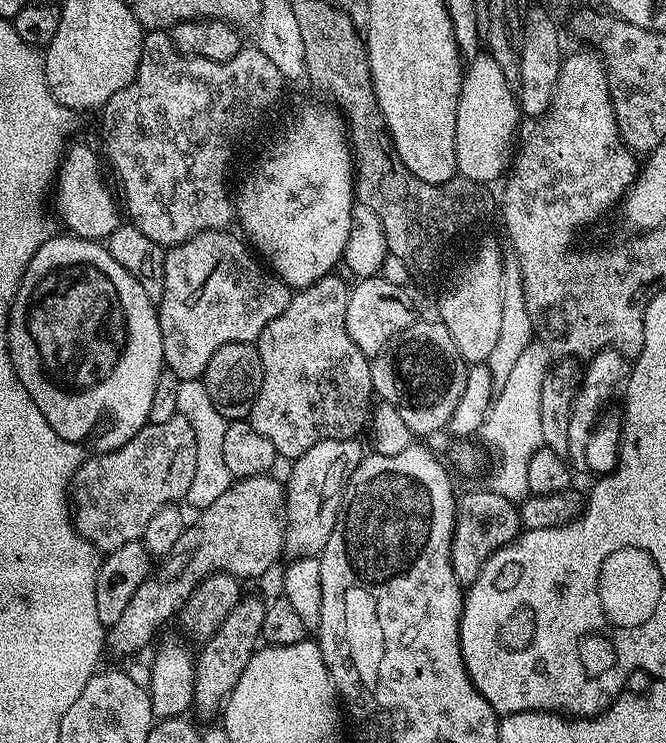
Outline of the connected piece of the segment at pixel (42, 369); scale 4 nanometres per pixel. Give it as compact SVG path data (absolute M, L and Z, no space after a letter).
M71 234L53 235L39 250L30 258L30 266L26 266L26 274L18 286L18 294L12 303L12 313L8 315L8 349L12 358L12 365L22 382L26 386L26 394L34 398L34 406L42 410L42 418L50 422L50 430L58 434L58 438L69 440L75 444L87 441L93 424L98 423L103 417L110 418L111 423L116 426L118 434L123 434L125 438L138 434L148 423L150 414L150 402L154 398L154 382L158 382L158 374L165 367L164 351L162 350L162 330L160 329L160 318L157 305L138 286L135 278L109 254L107 247L103 243L95 240L81 240L78 236Z

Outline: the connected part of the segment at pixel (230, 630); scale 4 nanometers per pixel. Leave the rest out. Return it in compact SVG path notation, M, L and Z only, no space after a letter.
M241 595L238 606L230 610L230 615L209 640L203 641L201 652L195 653L196 686L192 699L195 711L204 716L212 716L223 709L229 694L234 690L238 678L242 678L242 670L246 670L246 662L250 662L262 640L262 618L264 617L263 599L256 596Z

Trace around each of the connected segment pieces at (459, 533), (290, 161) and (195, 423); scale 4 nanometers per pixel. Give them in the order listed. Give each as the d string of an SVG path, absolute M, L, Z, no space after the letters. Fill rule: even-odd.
M485 490L485 492L468 492L465 496L463 493L456 502L456 521L454 522L452 545L450 546L450 566L454 570L454 578L462 586L472 584L478 578L478 574L482 570L485 562L499 548L505 548L511 540L516 539L521 531L518 508L513 501L491 490Z
M308 108L292 125L288 128L288 133L281 140L276 140L268 148L268 153L257 162L256 168L252 168L248 172L248 177L240 184L240 189L234 192L234 216L240 220L239 231L246 237L247 243L267 263L270 265L271 271L279 276L289 289L299 290L310 286L314 282L318 282L318 278L329 275L333 271L335 264L339 265L344 259L344 247L346 246L346 238L350 234L350 226L352 225L352 206L354 203L354 165L352 162L352 149L349 145L347 133L343 123L326 108Z
M203 379L181 380L178 386L178 415L186 418L194 430L194 439L198 445L198 466L194 470L194 478L190 482L190 490L186 497L187 503L192 503L196 510L203 510L215 502L221 494L226 494L234 483L230 469L226 466L226 458L222 455L222 446L226 443L226 430L230 421L218 412L217 407L210 402Z

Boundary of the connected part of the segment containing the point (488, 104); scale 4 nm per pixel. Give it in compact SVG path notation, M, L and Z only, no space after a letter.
M479 52L476 57L469 59L460 87L458 122L455 123L457 173L475 184L492 182L500 174L502 176L512 158L512 142L518 118L517 97L494 58L487 52Z

